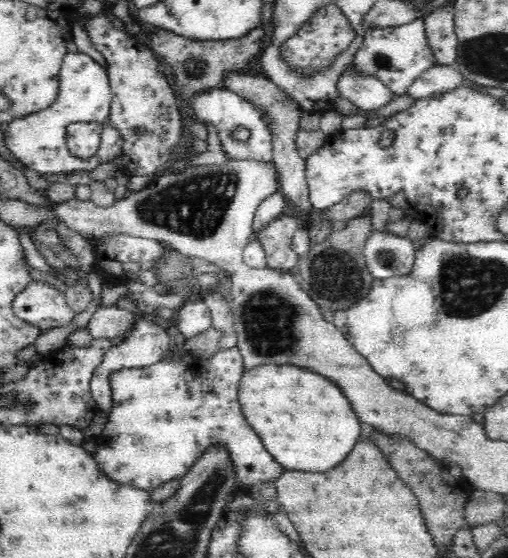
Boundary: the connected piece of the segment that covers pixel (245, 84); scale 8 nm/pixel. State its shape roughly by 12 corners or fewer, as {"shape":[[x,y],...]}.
{"shape":[[224,72],[219,89],[257,105],[273,135],[282,192],[310,216],[312,207],[295,138],[302,108],[274,81]]}

